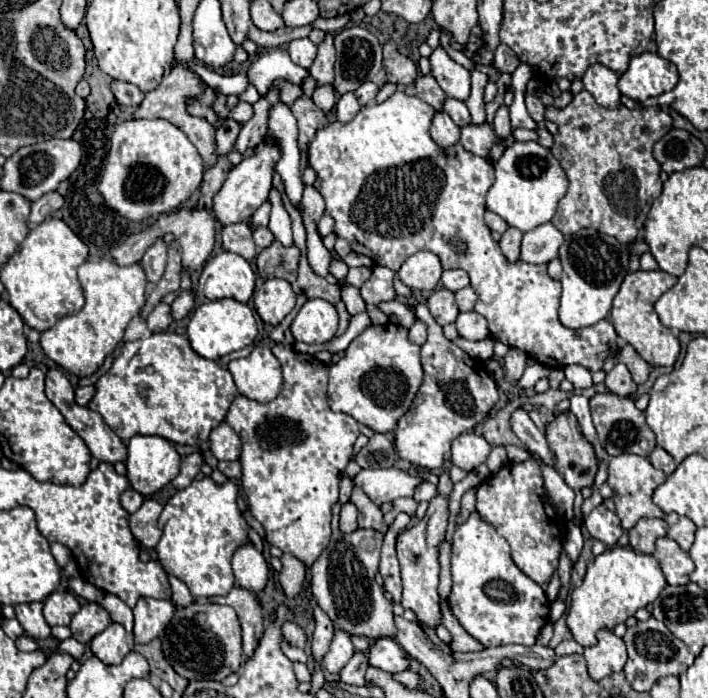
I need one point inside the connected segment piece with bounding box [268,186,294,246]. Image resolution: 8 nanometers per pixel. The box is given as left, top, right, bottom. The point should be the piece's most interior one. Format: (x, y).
(279, 225)

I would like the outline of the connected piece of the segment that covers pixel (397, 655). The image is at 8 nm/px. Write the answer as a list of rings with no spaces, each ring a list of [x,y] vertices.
[[[378,638],[370,646],[370,656],[368,656],[372,666],[378,666],[386,672],[404,672],[408,670],[410,662],[406,658],[406,652],[392,640],[392,638]]]

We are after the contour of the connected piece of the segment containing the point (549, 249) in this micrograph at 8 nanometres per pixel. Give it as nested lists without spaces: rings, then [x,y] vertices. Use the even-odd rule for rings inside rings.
[[[542,224],[524,234],[520,260],[532,264],[548,264],[550,260],[558,258],[558,248],[562,246],[562,242],[564,236],[558,228],[554,228],[554,224]]]

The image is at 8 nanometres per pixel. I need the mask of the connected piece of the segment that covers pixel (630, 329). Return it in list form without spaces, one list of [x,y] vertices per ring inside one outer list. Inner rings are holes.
[[[656,270],[656,272],[632,272],[624,278],[614,302],[612,302],[612,312],[610,312],[610,322],[616,330],[616,334],[626,340],[630,346],[636,348],[636,352],[640,354],[642,360],[646,360],[650,366],[666,366],[666,368],[672,368],[676,358],[678,358],[678,352],[680,352],[680,342],[678,338],[674,336],[674,332],[670,328],[666,328],[660,320],[658,320],[658,314],[654,312],[654,304],[656,300],[666,292],[670,290],[674,284],[676,284],[676,276],[670,276],[662,270]]]

